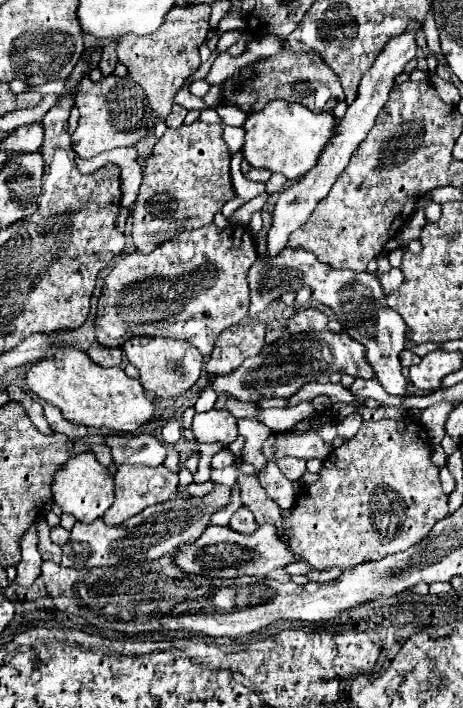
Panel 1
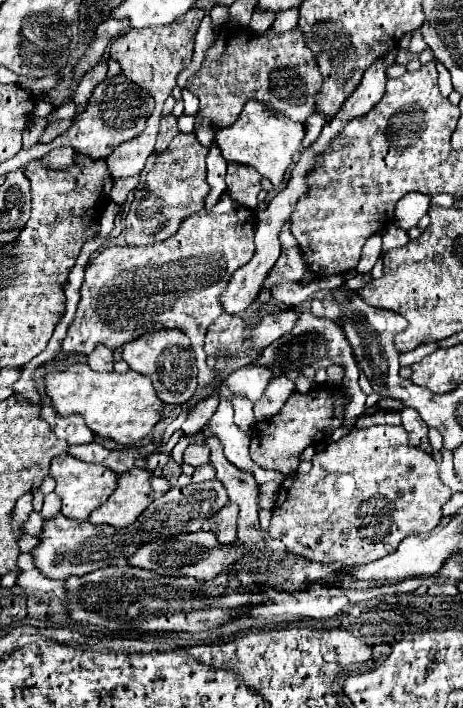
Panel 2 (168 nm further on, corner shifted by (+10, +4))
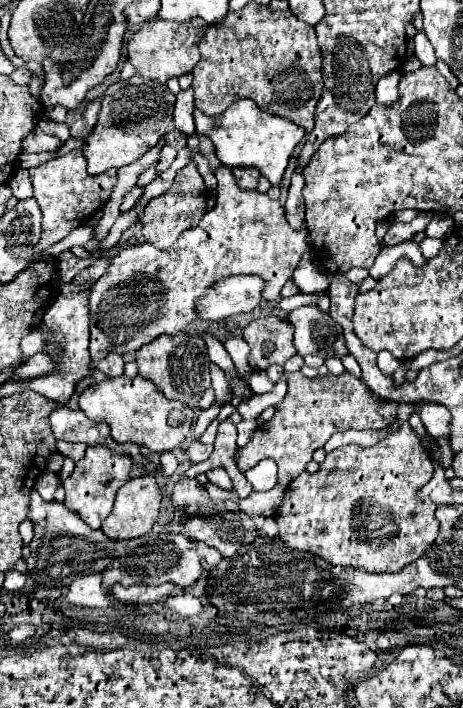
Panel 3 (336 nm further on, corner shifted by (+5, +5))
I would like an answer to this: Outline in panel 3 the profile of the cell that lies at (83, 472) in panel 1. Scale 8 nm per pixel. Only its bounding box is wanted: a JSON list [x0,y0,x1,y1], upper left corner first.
[63,446,133,530]

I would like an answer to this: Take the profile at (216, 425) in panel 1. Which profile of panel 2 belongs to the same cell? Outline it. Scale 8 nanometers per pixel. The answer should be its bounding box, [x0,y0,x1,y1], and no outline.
[200,401,284,485]

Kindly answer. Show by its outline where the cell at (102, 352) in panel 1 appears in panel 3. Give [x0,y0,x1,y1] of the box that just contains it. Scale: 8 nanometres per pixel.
[95,352,125,378]

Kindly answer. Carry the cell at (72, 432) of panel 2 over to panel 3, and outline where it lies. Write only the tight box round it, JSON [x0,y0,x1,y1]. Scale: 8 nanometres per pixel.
[49,406,127,450]

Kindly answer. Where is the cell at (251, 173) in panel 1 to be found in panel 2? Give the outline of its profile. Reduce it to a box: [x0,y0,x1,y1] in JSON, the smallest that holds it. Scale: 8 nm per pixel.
[226,163,262,211]

